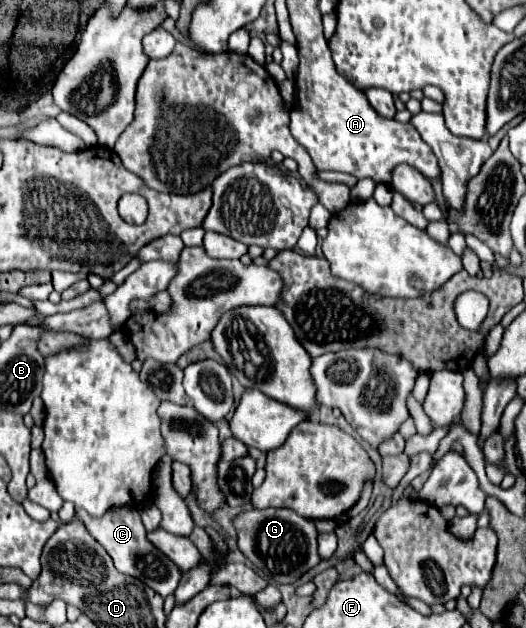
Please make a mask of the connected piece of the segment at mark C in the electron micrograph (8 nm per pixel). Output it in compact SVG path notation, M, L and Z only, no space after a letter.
M129 505L111 507L103 517L93 517L87 511L77 509L77 517L83 519L83 523L89 529L89 533L107 549L107 553L111 555L117 571L141 579L147 587L157 591L161 597L167 597L167 595L171 595L175 591L183 571L171 559L167 559L167 555L157 551L145 539L145 527L143 527L139 511L135 507L129 507Z

